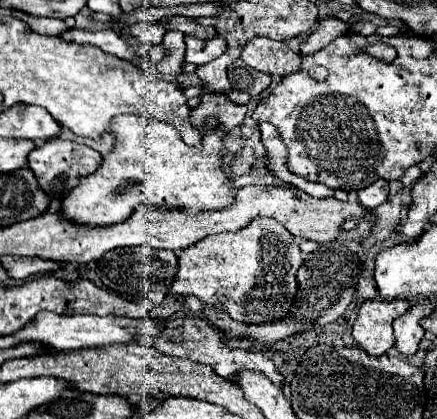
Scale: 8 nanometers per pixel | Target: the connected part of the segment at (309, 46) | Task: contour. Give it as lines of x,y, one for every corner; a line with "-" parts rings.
325,16
323,20
319,20
315,32
301,42
301,54
313,54
317,50
323,50
325,46
331,44
331,40
335,40
339,34
345,34
349,30
349,24
339,20
337,16

